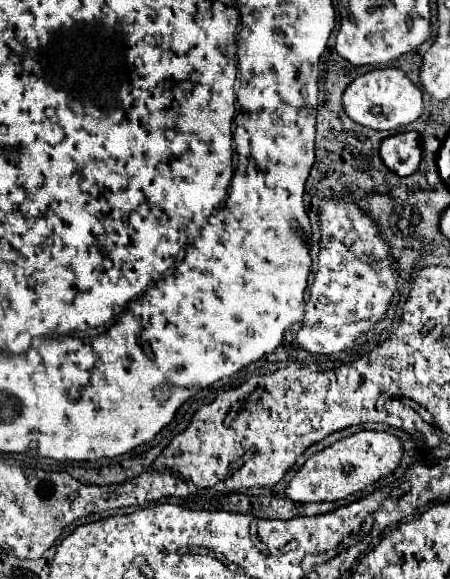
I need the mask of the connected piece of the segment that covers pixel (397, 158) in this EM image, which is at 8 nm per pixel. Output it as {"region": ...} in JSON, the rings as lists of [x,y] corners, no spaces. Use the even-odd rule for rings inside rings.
{"region":[[[402,132],[382,140],[380,156],[382,162],[398,176],[410,176],[416,172],[422,156],[418,132]]]}

